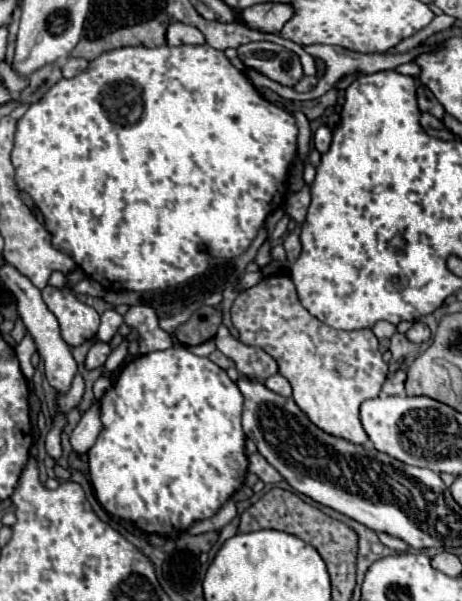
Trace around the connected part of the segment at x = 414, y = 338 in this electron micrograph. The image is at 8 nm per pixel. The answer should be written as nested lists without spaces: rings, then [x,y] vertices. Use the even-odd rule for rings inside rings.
[[[416,322],[416,324],[406,332],[406,338],[408,338],[410,342],[414,342],[414,344],[424,344],[424,342],[430,340],[430,330],[428,330],[426,324]]]

